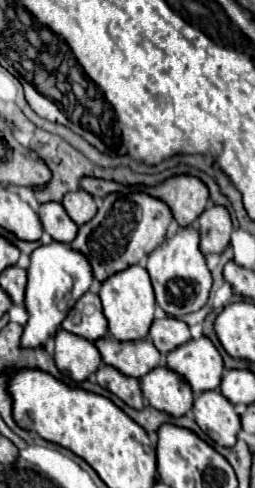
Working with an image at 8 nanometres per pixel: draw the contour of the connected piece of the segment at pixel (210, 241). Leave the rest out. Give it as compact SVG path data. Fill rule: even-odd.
M210 206L198 220L202 254L222 254L228 248L232 220L224 206Z

